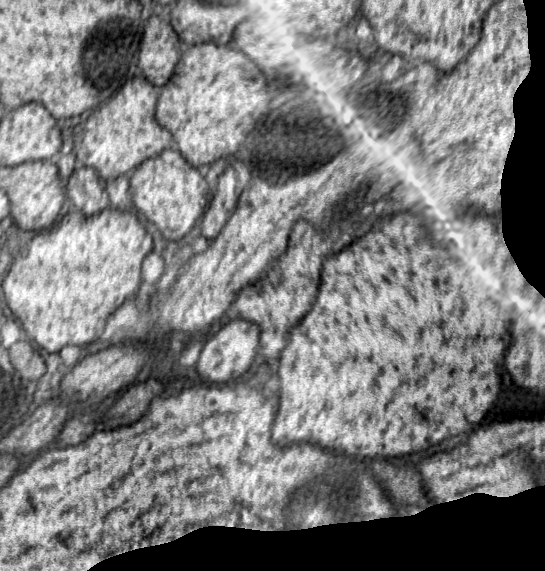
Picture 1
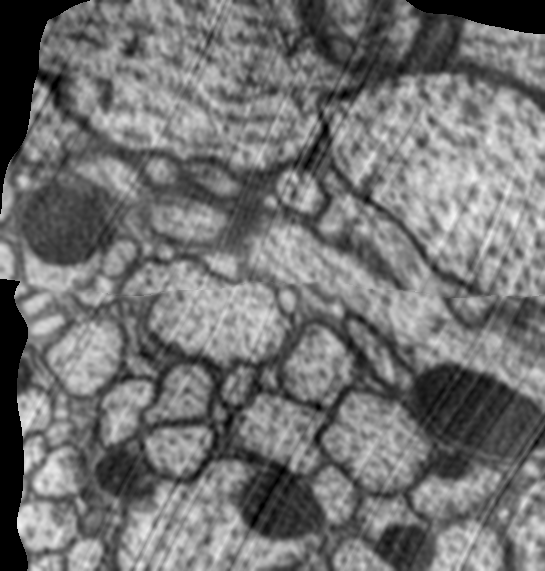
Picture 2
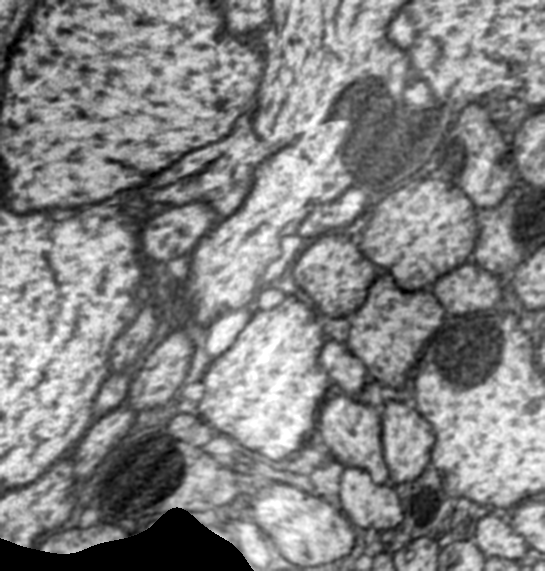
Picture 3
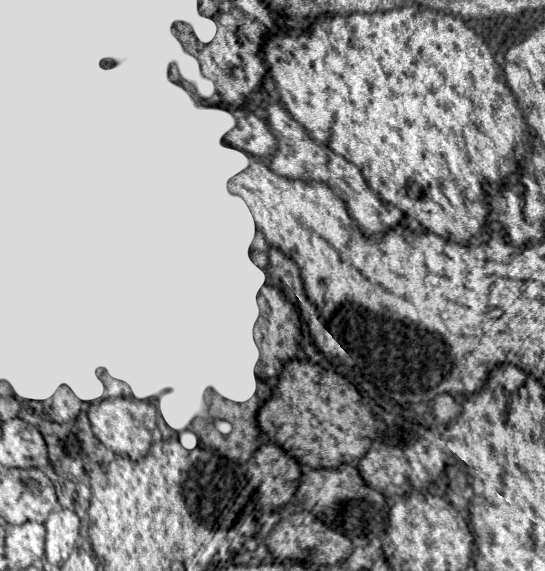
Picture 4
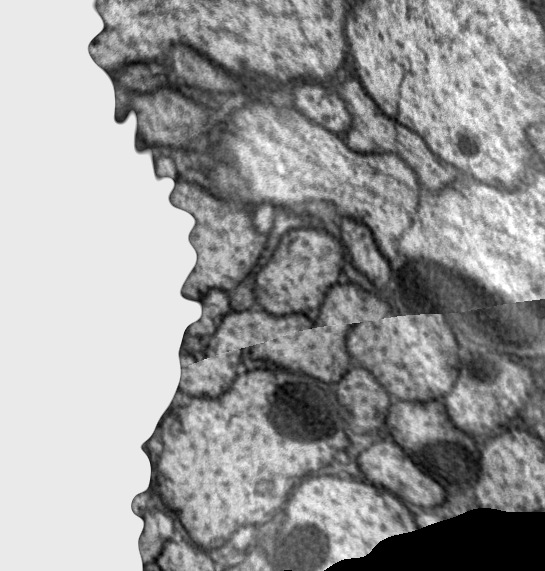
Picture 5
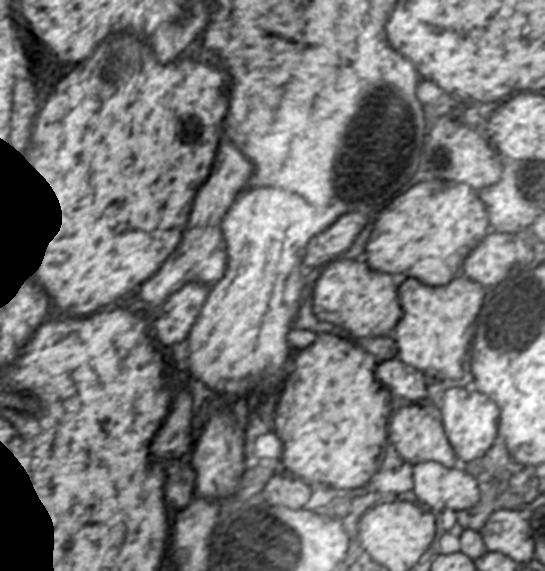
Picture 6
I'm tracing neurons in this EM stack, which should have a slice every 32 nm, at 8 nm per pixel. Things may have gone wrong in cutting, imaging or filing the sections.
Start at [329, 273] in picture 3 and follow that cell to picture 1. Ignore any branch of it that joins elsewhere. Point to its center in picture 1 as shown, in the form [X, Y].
[166, 186]

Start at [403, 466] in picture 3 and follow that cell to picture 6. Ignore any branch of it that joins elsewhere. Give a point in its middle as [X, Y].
[469, 419]

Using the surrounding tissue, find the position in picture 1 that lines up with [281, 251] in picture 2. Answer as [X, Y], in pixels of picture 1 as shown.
[190, 303]

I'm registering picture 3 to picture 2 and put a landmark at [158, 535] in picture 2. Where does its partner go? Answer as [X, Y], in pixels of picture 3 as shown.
[483, 463]

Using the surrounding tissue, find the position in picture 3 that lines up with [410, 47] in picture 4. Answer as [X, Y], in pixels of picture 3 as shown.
[48, 63]

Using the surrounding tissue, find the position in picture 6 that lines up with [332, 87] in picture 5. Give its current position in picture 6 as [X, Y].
[154, 311]

